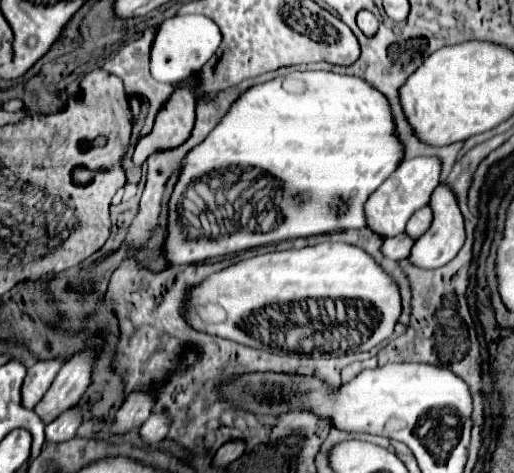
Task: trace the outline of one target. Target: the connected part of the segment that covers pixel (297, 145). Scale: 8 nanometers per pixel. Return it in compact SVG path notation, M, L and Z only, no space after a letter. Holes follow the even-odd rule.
M291 71L267 83L253 85L229 107L229 111L223 115L219 125L183 157L179 181L175 183L169 201L163 257L169 265L183 265L183 263L205 261L211 257L223 257L229 253L239 253L251 247L269 245L283 239L331 233L331 229L361 229L365 227L363 205L367 197L399 167L401 159L403 159L403 147L399 139L393 135L393 121L387 99L377 89L371 89L371 85L367 85L363 79L329 73L329 71ZM230 166L261 169L279 183L275 185L279 187L277 189L279 197L275 197L275 207L281 213L281 221L269 233L257 233L257 231L247 233L247 229L239 229L239 227L247 227L247 223L243 223L241 219L243 217L241 207L229 207L225 209L225 215L221 207L217 209L219 211L217 229L223 229L223 225L231 225L231 231L225 229L217 235L199 237L199 239L187 237L189 229L185 227L187 223L183 223L183 195L187 185L203 177L203 173Z

